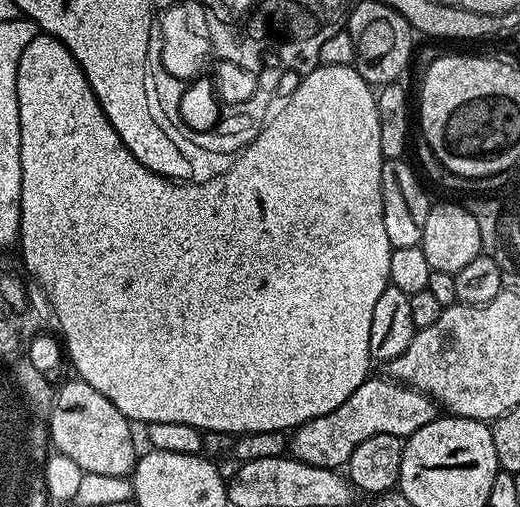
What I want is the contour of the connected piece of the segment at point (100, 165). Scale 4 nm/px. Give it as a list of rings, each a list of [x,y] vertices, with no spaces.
[[[39,33],[31,45],[23,49],[23,57],[19,57],[17,96],[21,162],[20,262],[32,265],[33,271],[40,273],[43,285],[49,287],[51,296],[58,302],[58,316],[63,322],[56,330],[63,340],[64,354],[65,351],[69,354],[77,370],[76,378],[107,397],[126,419],[142,425],[176,421],[179,425],[197,427],[202,433],[289,433],[315,417],[323,417],[323,413],[331,413],[331,409],[339,409],[339,405],[370,378],[371,316],[375,314],[375,304],[383,289],[390,286],[393,246],[387,241],[387,229],[383,229],[381,174],[386,159],[379,149],[377,96],[356,66],[318,65],[308,72],[295,93],[288,96],[286,103],[289,104],[262,126],[222,175],[201,181],[205,183],[164,179],[139,165],[123,141],[119,141],[119,133],[111,129],[111,121],[107,121],[83,69],[54,35]]]

